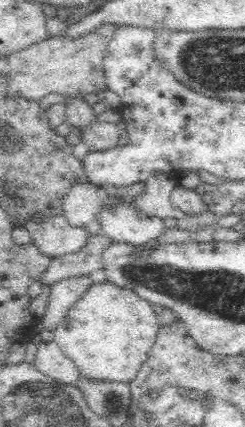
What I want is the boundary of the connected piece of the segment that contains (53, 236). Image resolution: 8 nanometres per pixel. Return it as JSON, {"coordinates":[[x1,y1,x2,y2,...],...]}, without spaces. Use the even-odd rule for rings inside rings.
{"coordinates":[[52,215,45,217,41,224,25,219,20,227,30,233,31,242,35,243,47,256,77,253,90,239,85,227,71,225,65,216]]}

